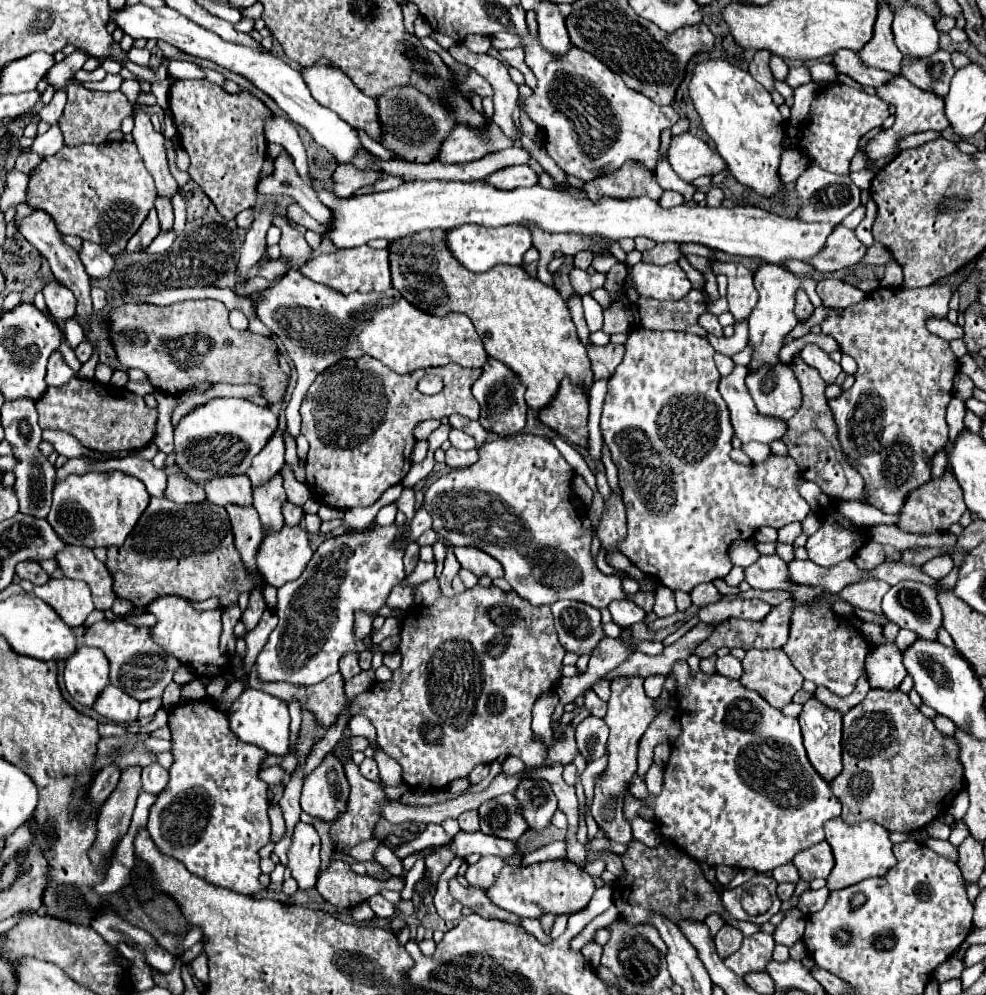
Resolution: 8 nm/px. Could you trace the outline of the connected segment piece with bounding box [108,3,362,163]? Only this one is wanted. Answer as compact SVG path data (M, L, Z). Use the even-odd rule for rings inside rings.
M142 3L124 5L116 13L110 13L108 23L114 23L120 31L124 31L124 35L130 35L132 39L162 39L162 41L178 47L180 51L184 51L188 55L208 59L208 61L212 61L212 63L236 73L236 75L242 75L256 89L260 89L262 93L272 97L276 101L276 105L296 125L302 125L314 137L314 141L318 145L326 147L342 163L348 163L352 159L352 155L356 155L356 149L362 147L356 129L352 125L348 125L348 123L342 123L340 117L334 111L328 111L326 107L316 103L316 99L312 99L302 75L296 69L292 69L284 59L278 59L278 57L274 57L270 53L262 53L262 51L258 51L254 47L224 41L216 33L200 27L198 23L192 23L190 19L186 19L184 15L180 15L178 11L174 11L170 7L150 9L150 7L142 5Z

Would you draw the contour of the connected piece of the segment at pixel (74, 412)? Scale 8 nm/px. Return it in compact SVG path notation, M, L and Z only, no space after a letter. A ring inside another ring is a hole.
M74 375L64 387L48 387L36 403L36 409L42 429L66 431L88 449L102 453L138 451L156 435L158 411L150 409L142 397L124 387L100 385L94 379L82 379L78 375Z

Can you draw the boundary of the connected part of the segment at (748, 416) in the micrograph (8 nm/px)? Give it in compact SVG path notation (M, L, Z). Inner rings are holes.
M738 365L728 377L722 377L718 383L718 391L728 405L736 437L742 443L770 443L774 439L780 439L786 431L786 423L780 419L764 419L764 415L758 415L754 401L744 385L744 377L744 367Z

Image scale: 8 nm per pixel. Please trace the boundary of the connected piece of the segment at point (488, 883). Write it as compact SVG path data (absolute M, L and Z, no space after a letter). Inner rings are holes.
M480 857L480 861L476 865L468 865L466 869L466 879L472 887L476 889L490 889L496 883L496 877L500 873L500 869L504 867L504 859L500 857Z

